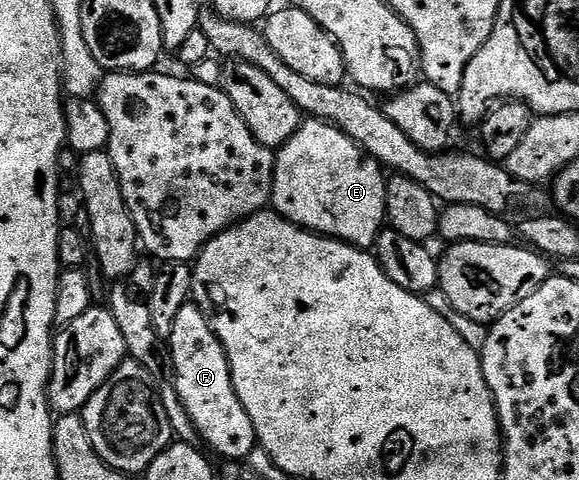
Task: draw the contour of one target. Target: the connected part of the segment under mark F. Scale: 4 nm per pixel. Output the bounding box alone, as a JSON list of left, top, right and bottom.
[168,303,256,463]

